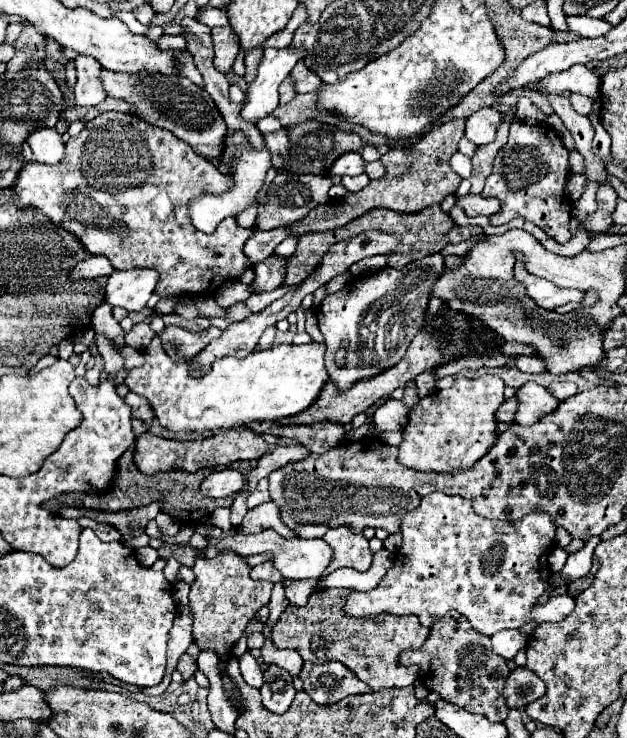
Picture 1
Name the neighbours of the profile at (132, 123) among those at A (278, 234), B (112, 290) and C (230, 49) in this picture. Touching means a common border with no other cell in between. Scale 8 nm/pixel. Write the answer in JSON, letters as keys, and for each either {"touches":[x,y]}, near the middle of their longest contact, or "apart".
{"A":{"touches":[243,251]},"B":{"touches":[144,267]},"C":"apart"}

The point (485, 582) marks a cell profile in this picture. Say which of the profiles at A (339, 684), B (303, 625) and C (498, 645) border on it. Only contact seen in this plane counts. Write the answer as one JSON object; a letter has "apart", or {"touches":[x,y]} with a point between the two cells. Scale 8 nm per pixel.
{"A":"apart","B":{"touches":[380,613]},"C":{"touches":[503,629]}}

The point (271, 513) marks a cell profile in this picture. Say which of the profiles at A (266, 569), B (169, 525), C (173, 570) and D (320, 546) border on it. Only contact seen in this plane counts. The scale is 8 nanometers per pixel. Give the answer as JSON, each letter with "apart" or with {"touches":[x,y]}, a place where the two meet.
{"A":"apart","B":"apart","C":"apart","D":{"touches":[263,530]}}

